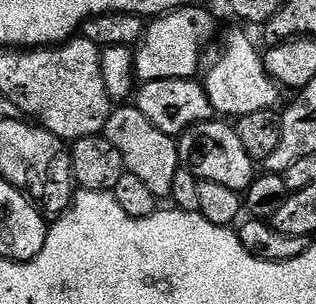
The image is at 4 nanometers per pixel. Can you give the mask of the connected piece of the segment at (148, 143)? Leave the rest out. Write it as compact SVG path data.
M121 105L118 109L110 110L109 120L103 132L103 138L115 145L119 157L123 157L123 165L126 172L151 189L151 193L157 195L158 200L165 201L173 194L175 185L175 173L182 170L181 158L177 152L177 139L172 135L163 133L163 129L155 129L143 113L135 105Z

